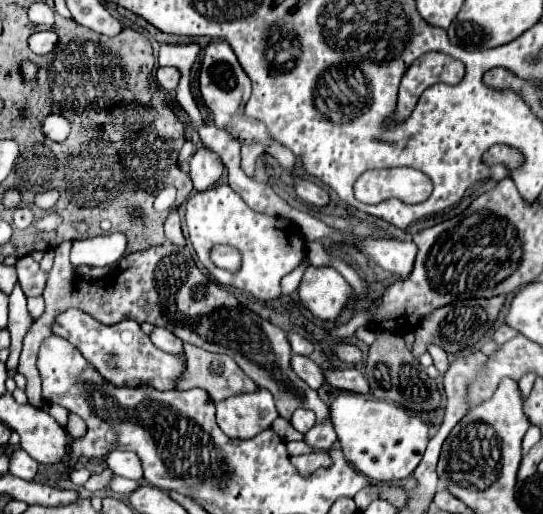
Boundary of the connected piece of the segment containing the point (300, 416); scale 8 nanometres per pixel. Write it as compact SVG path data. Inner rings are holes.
M300 408L300 410L296 410L294 414L292 414L292 426L298 430L298 432L302 432L302 434L306 434L312 426L314 426L314 422L316 422L316 414L312 412L312 410L304 410L304 408Z

